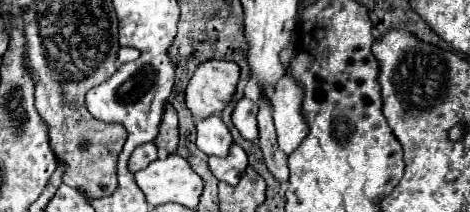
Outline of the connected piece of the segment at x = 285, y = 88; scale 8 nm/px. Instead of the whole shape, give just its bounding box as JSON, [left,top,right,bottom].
[271,75,307,155]

